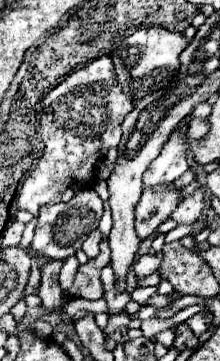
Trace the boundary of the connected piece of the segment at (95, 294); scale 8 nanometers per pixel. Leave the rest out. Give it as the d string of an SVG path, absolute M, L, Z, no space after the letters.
M102 241L98 257L90 259L86 265L78 267L74 287L68 291L68 295L70 297L82 297L82 299L100 299L104 295L100 271L108 263L110 263L110 245L106 241Z

